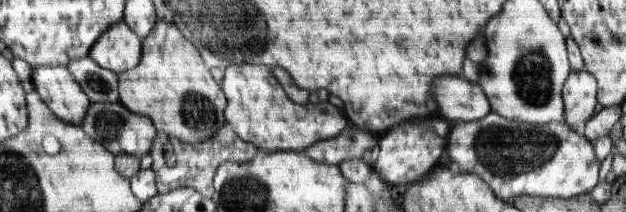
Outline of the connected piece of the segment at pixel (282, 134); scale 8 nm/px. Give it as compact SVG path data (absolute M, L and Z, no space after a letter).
M230 65L227 66L225 77L223 77L223 91L227 97L231 97L231 105L227 105L227 123L235 129L235 133L241 139L253 143L259 147L260 152L279 153L280 151L302 151L315 145L317 141L323 141L338 136L349 121L335 105L325 100L324 102L299 104L287 99L287 93L281 89L279 81L271 75L271 71L263 65Z

